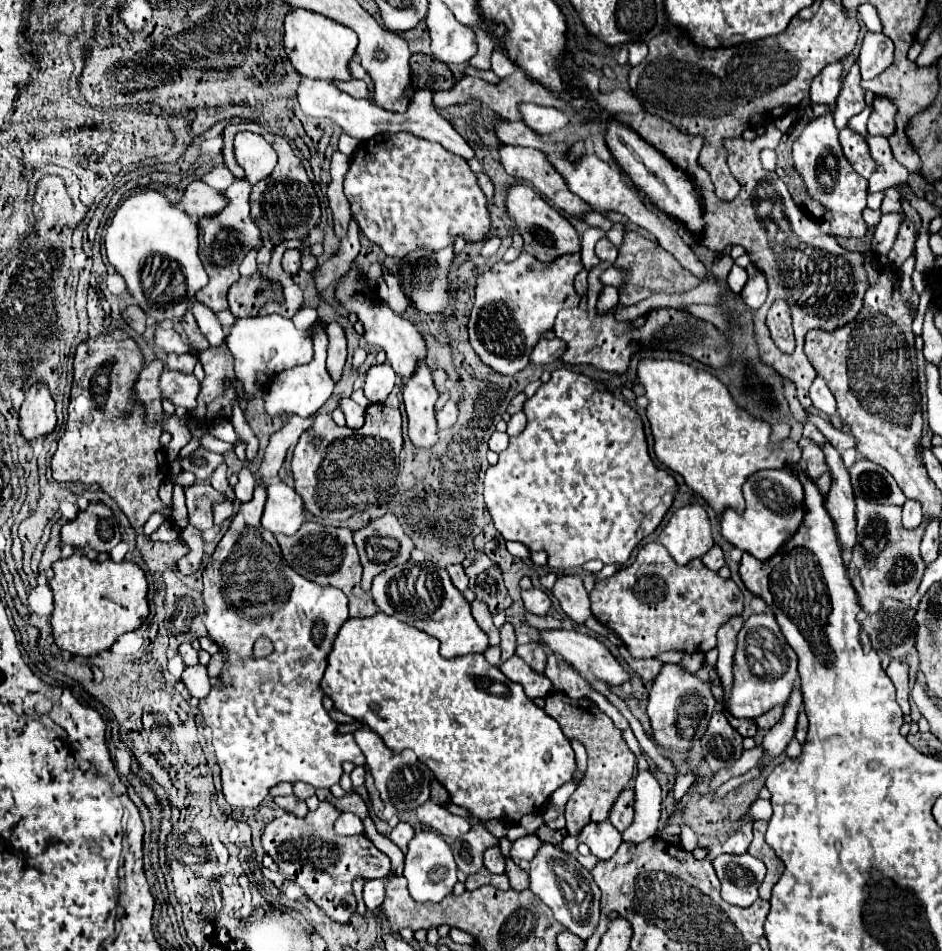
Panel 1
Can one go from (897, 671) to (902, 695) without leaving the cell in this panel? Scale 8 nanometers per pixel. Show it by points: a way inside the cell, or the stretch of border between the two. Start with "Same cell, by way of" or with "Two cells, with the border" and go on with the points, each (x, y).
Same cell, by way of (899, 683)

